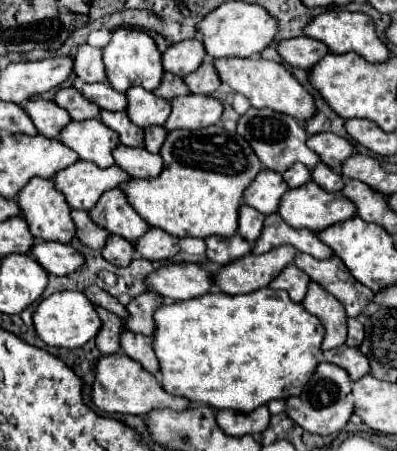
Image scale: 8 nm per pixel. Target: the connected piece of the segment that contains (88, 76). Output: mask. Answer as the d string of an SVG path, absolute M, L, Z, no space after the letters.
M82 44L74 52L74 74L84 82L106 80L106 70L102 64L102 50Z

